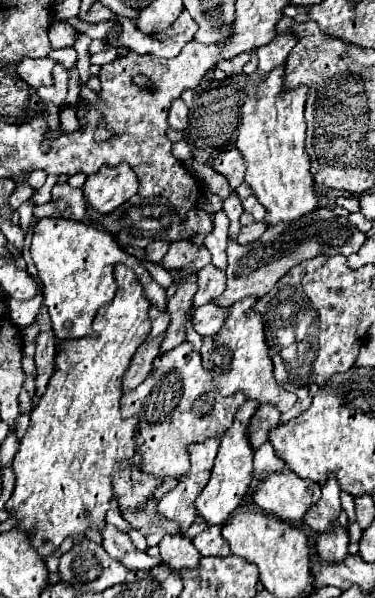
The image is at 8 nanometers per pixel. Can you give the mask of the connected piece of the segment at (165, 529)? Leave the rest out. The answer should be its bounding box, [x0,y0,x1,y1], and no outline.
[122,497,180,547]

